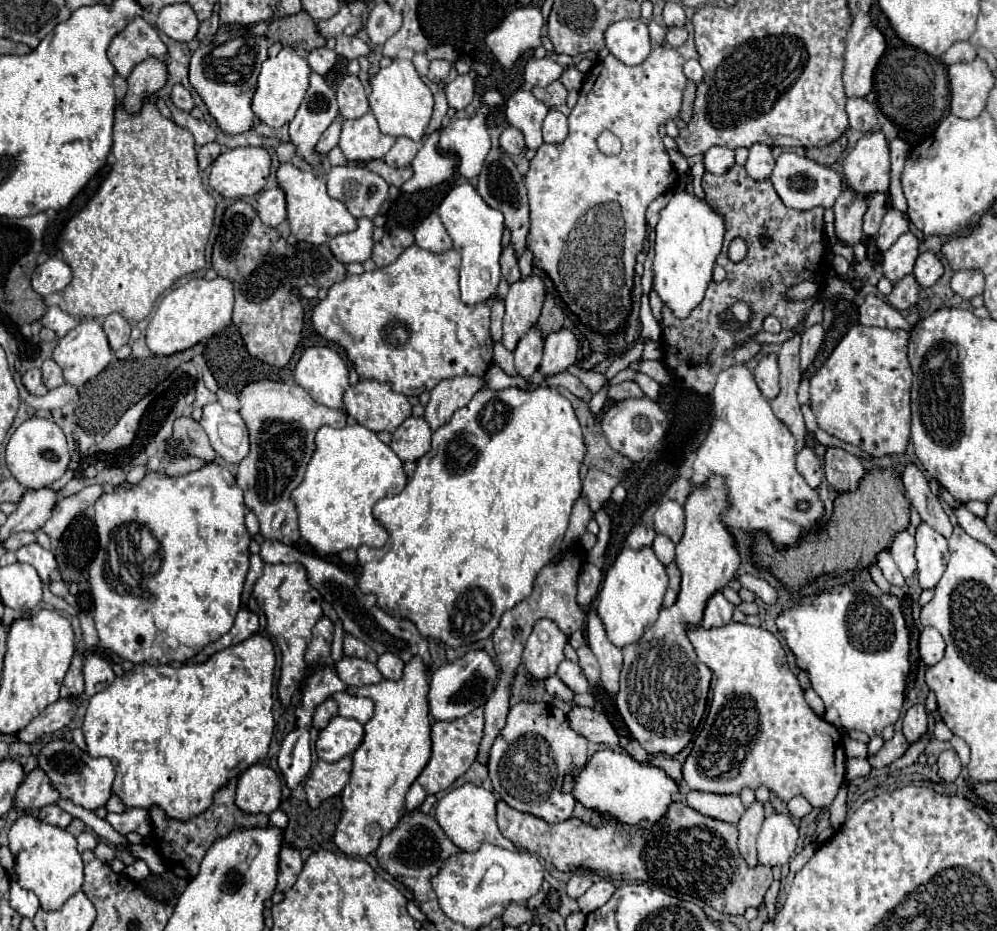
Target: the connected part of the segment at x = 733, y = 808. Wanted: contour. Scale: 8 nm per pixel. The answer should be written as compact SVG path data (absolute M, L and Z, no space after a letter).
M689 791L687 805L699 811L701 815L727 821L727 823L739 823L741 815L745 813L745 807L741 805L739 795L717 795L717 793L701 793L701 791Z

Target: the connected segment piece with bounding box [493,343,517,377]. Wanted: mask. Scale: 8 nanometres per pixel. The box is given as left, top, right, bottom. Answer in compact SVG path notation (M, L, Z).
M495 343L495 357L493 357L493 363L495 363L497 367L501 367L507 375L517 377L517 371L515 371L515 367L513 367L513 353L507 351L507 349L503 347L503 343Z

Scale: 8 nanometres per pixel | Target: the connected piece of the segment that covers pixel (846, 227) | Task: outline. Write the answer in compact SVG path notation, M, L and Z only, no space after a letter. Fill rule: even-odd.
M843 189L835 201L835 233L841 241L855 245L863 237L863 215L867 211L869 195L857 193L853 189Z

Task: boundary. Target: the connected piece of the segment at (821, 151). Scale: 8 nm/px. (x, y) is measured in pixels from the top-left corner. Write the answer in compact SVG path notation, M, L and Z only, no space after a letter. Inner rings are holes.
M843 135L843 137L839 137L837 141L833 141L827 147L811 147L811 149L807 149L807 157L811 161L821 163L821 165L827 165L827 163L831 165L831 163L837 161L837 157L843 153L845 147L847 147L847 137Z

